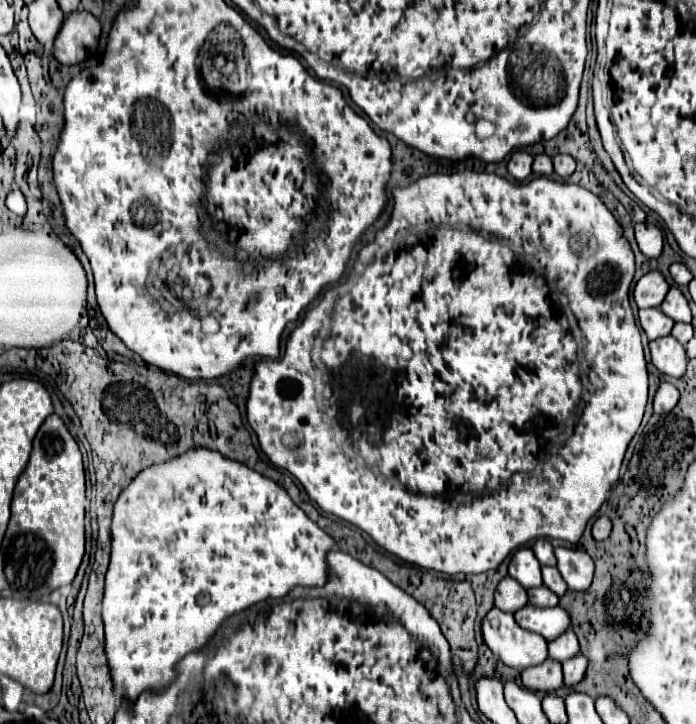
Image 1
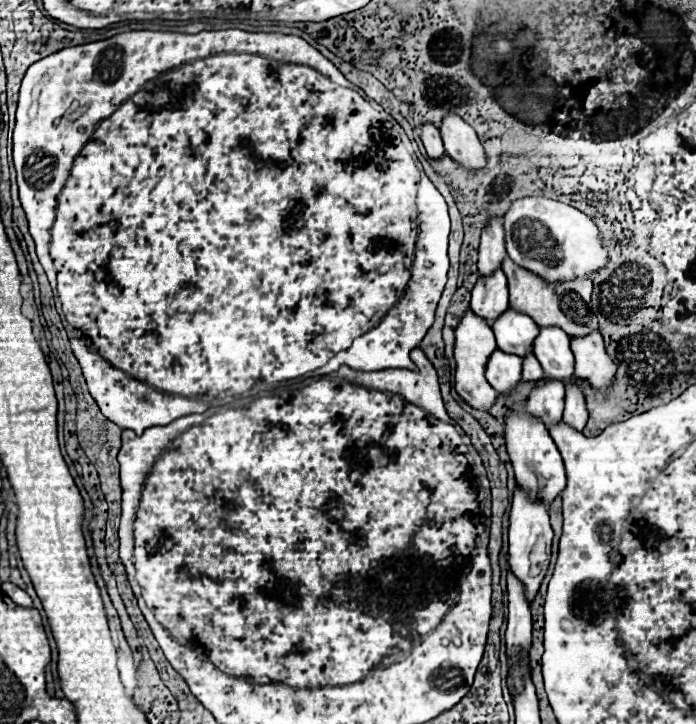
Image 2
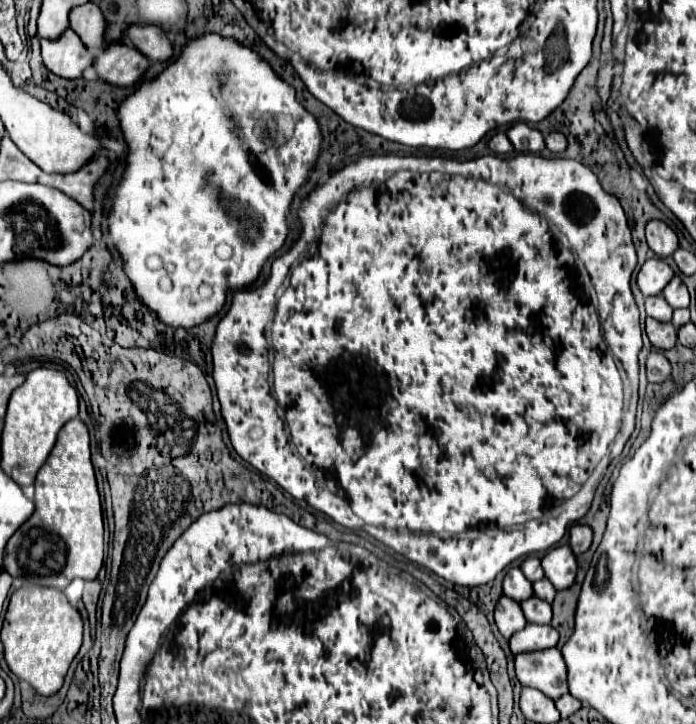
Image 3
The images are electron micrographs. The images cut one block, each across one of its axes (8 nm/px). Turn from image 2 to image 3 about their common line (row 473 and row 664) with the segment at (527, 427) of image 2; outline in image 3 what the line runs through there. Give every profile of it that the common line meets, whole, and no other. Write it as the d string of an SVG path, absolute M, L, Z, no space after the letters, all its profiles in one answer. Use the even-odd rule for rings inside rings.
M558 648L538 650L538 652L520 652L514 658L516 676L522 686L536 688L548 694L552 700L558 700L568 692L566 684L566 664Z

